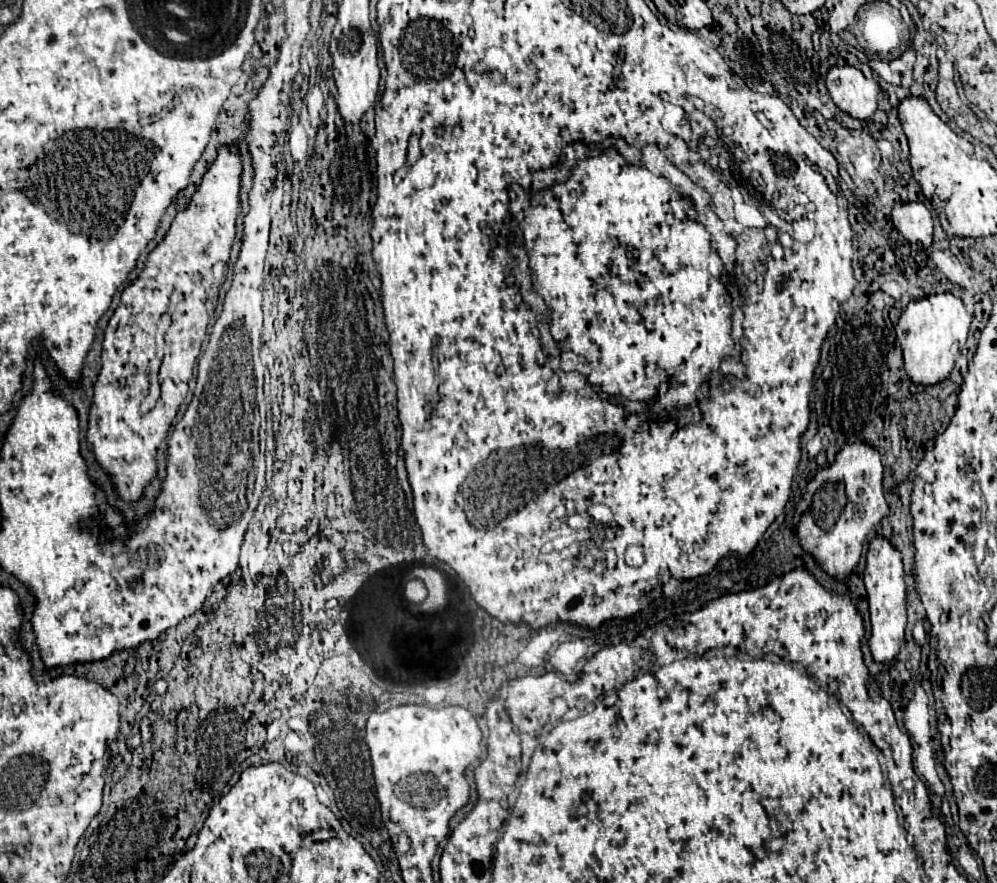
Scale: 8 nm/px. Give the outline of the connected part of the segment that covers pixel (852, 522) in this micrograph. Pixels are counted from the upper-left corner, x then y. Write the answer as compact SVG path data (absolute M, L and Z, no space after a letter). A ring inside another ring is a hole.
M847 444L837 454L835 462L829 468L823 468L815 474L815 478L807 484L805 500L809 504L809 510L801 516L801 522L797 526L797 536L801 548L815 558L815 562L837 582L847 582L853 568L857 566L863 550L863 542L867 540L867 534L881 522L883 516L889 514L889 506L883 496L883 466L881 456L875 448L867 444Z

